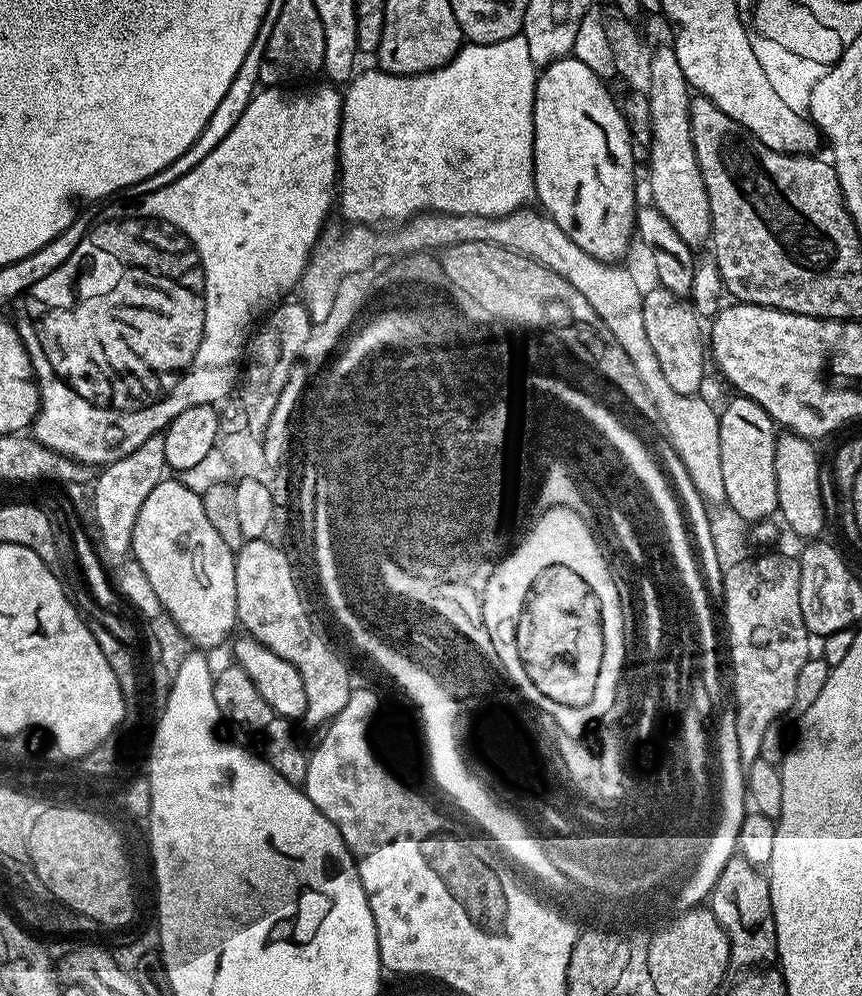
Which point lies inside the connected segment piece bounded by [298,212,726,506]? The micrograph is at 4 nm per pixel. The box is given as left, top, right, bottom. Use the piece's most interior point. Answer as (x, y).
(692, 425)

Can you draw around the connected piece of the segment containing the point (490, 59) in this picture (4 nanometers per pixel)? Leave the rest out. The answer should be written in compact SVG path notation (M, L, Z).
M521 34L514 38L506 38L502 42L494 42L493 44L474 44L465 43L456 56L445 64L443 68L435 68L429 72L422 74L414 74L413 76L399 76L398 74L390 74L389 72L381 72L373 70L373 72L357 71L352 79L348 81L343 89L344 105L342 106L342 122L340 123L340 155L338 157L338 174L344 177L344 187L339 189L344 194L344 212L350 217L358 220L374 220L383 219L383 216L407 216L416 208L434 207L442 208L444 211L453 212L507 212L510 208L515 208L516 204L520 204L521 200L528 200L536 196L536 183L534 182L534 174L532 167L534 166L534 98L536 97L536 78L538 69L536 64L530 58L530 46L526 46L526 38Z

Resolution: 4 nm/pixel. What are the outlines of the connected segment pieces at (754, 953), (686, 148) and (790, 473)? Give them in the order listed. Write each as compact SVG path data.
M735 854L726 862L722 874L714 883L710 907L714 918L726 930L730 942L731 963L740 970L752 970L757 966L768 966L777 959L778 934L772 909L769 879L759 867L751 864L746 857Z
M671 43L655 45L650 58L650 82L647 95L650 102L650 119L652 127L652 141L648 156L646 175L653 190L651 207L657 208L665 215L670 226L678 232L682 242L699 246L707 245L712 234L710 222L710 202L706 198L706 186L702 182L702 172L698 170L698 158L694 154L694 138L690 130L690 102L693 93L686 82L686 74L682 74L682 66L678 66L678 54Z
M785 431L777 435L774 446L774 478L778 486L778 516L796 536L816 538L824 528L824 496L820 493L820 460L811 439Z

